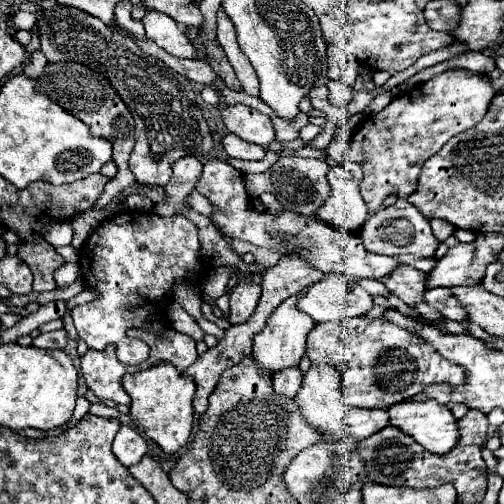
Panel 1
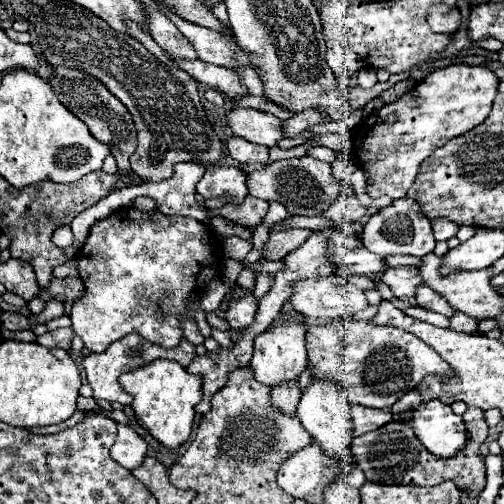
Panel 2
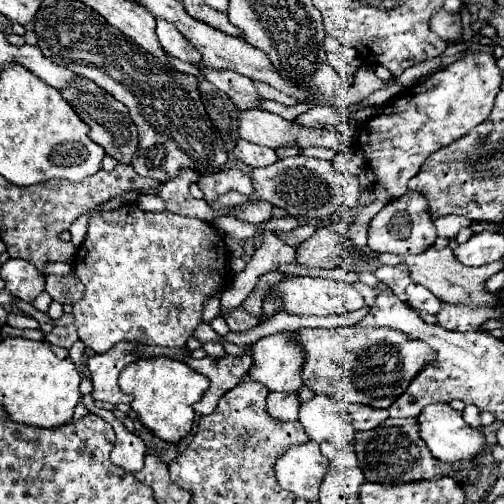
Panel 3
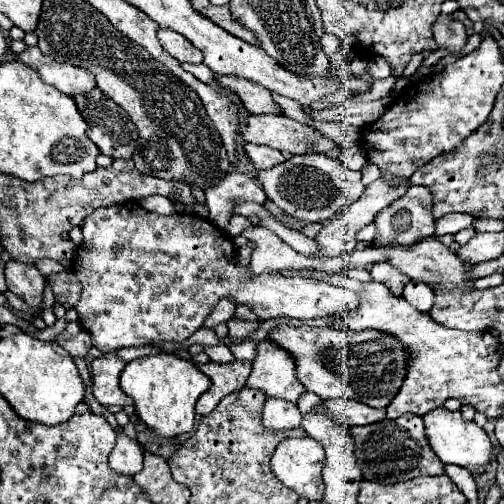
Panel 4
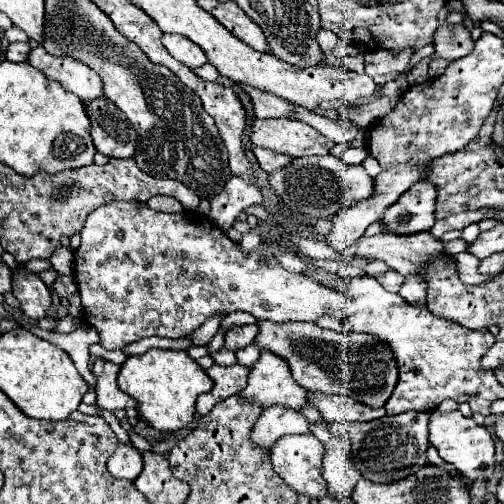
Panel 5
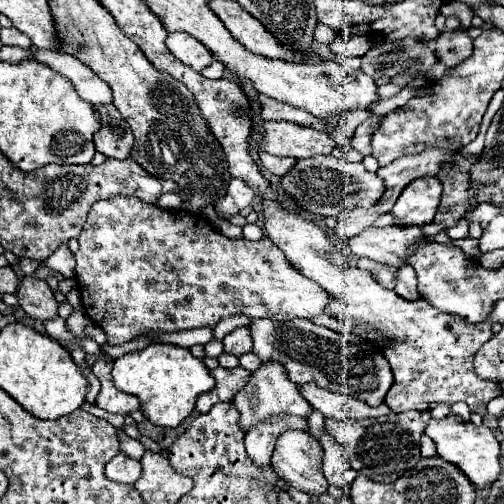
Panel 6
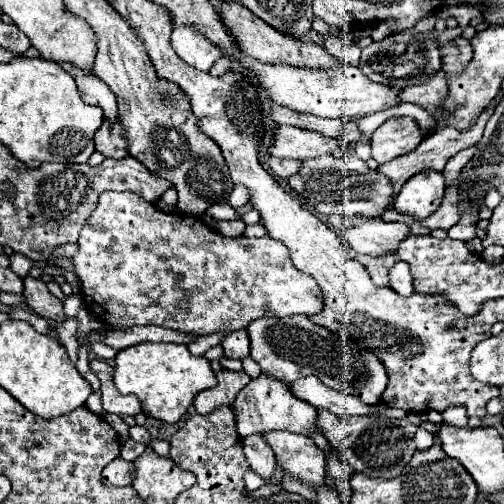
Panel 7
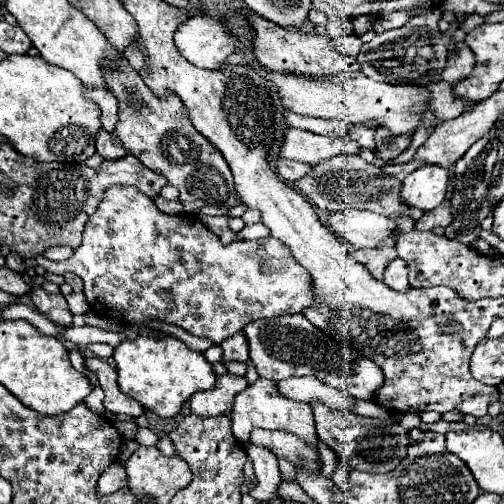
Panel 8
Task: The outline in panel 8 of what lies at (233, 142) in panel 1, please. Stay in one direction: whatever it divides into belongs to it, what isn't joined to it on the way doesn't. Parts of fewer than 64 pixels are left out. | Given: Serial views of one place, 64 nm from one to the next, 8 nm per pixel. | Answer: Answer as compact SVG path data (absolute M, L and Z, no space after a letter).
M276 160L276 172L280 178L288 180L288 182L296 182L298 178L306 176L310 172L310 166L304 162L296 162L296 160Z

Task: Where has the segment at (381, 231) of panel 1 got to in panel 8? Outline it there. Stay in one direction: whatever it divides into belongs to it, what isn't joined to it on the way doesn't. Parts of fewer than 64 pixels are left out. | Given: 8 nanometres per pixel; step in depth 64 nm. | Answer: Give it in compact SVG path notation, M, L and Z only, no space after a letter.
M426 164L424 168L412 172L412 176L404 178L400 200L404 200L406 206L430 212L444 200L446 184L448 172L444 168L436 168L434 164Z

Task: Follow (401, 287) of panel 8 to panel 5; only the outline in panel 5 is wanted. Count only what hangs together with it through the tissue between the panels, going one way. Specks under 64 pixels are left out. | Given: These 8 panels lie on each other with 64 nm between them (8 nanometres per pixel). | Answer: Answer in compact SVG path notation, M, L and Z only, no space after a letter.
M408 276L400 288L400 296L414 306L426 306L426 282L424 278Z

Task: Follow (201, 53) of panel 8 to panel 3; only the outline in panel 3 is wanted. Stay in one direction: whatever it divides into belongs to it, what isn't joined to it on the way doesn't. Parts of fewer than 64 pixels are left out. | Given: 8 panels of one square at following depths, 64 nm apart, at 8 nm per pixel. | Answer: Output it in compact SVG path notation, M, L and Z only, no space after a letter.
M156 18L156 36L166 54L192 64L200 62L200 52L196 52L196 48L166 20Z

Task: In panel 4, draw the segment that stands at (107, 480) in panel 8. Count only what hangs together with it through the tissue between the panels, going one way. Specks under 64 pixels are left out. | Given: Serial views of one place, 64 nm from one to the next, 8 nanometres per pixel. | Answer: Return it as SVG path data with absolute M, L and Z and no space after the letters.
M118 426L116 428L116 446L110 454L112 470L126 474L126 476L134 476L142 468L142 454L144 452L142 452L140 442L134 438L128 438L124 434L124 430Z

